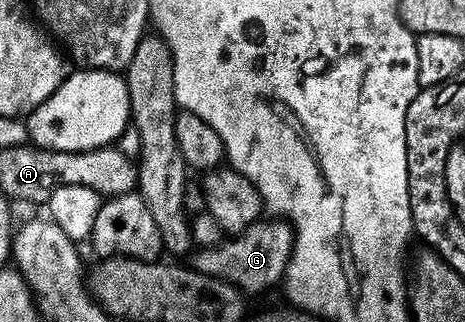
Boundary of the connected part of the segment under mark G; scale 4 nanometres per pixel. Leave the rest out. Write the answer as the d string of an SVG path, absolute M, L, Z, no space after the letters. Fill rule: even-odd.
M258 220L245 231L223 240L218 246L198 249L191 259L193 269L212 278L218 278L236 286L246 295L252 296L268 286L273 286L285 277L285 269L293 251L293 227L285 220Z

